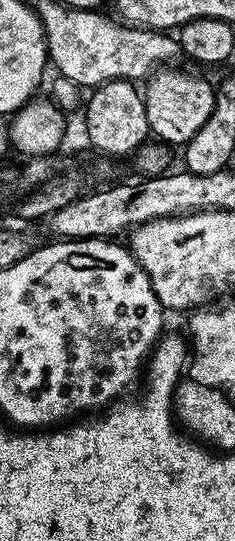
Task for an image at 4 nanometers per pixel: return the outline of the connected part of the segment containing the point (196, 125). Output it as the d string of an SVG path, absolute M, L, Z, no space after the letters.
M161 68L150 74L143 86L143 97L150 135L170 147L181 148L193 139L203 124L207 124L207 118L215 108L217 92L214 83L207 79L173 69L177 68Z

